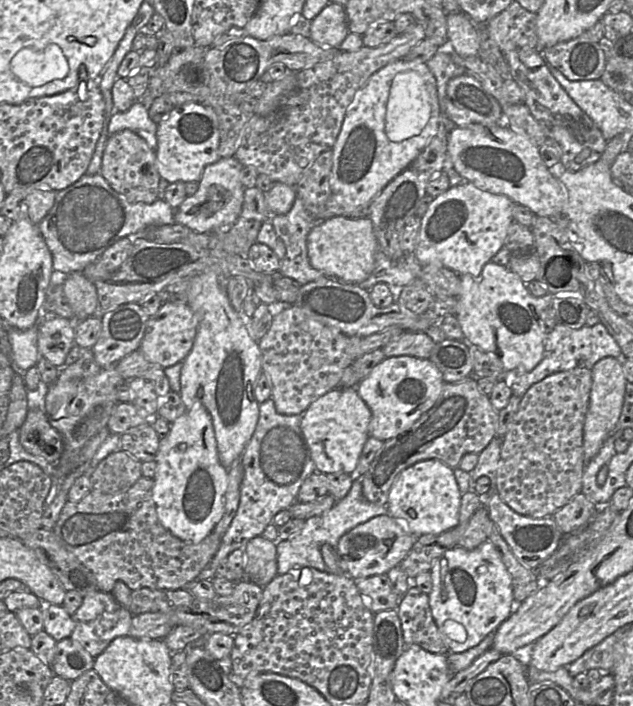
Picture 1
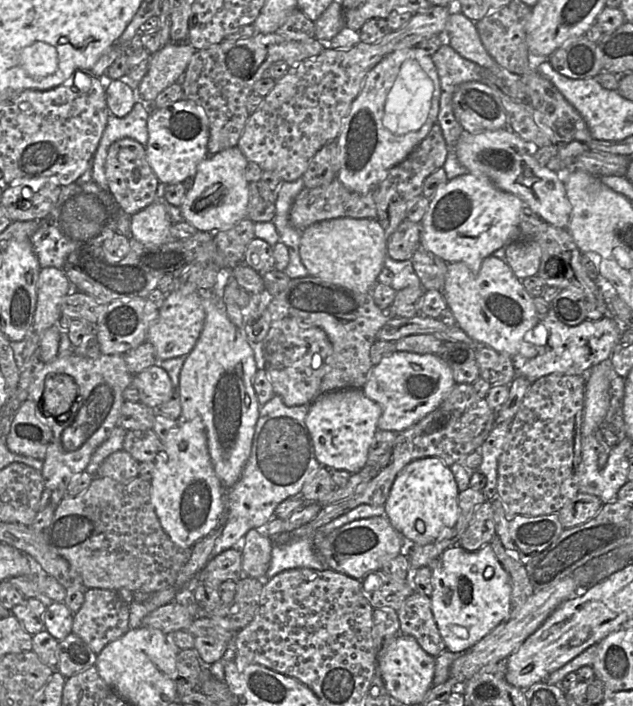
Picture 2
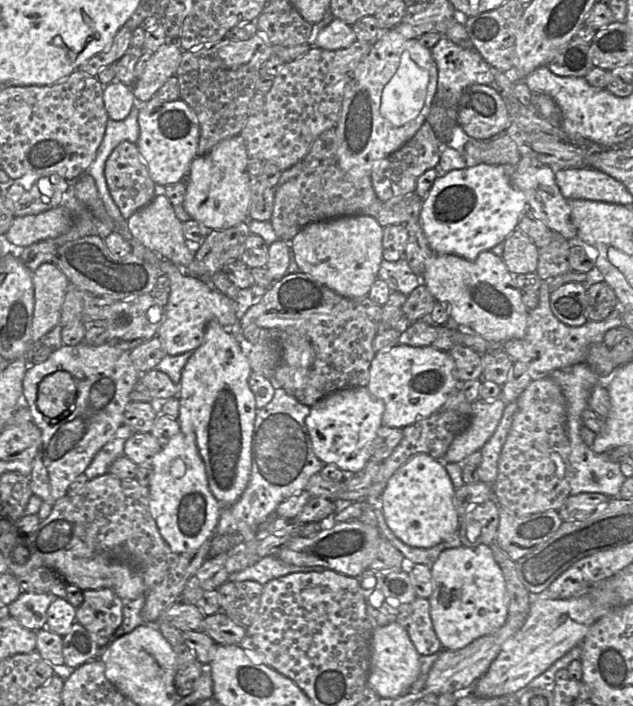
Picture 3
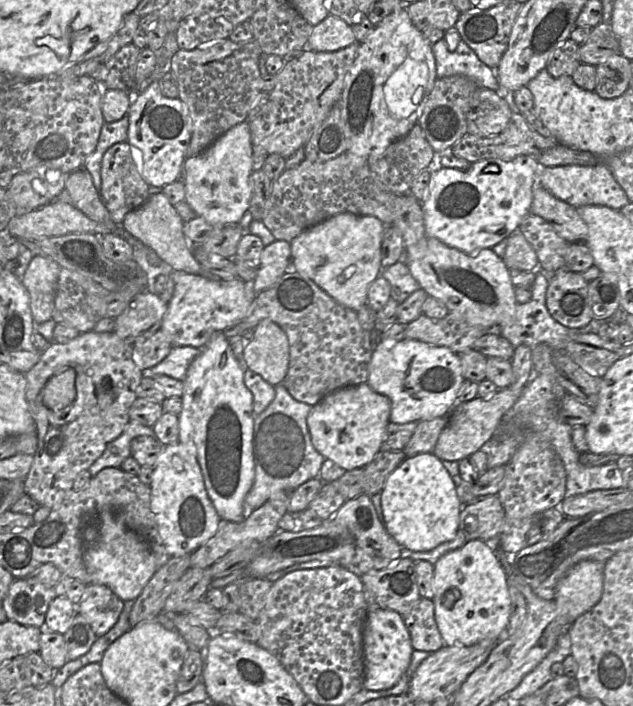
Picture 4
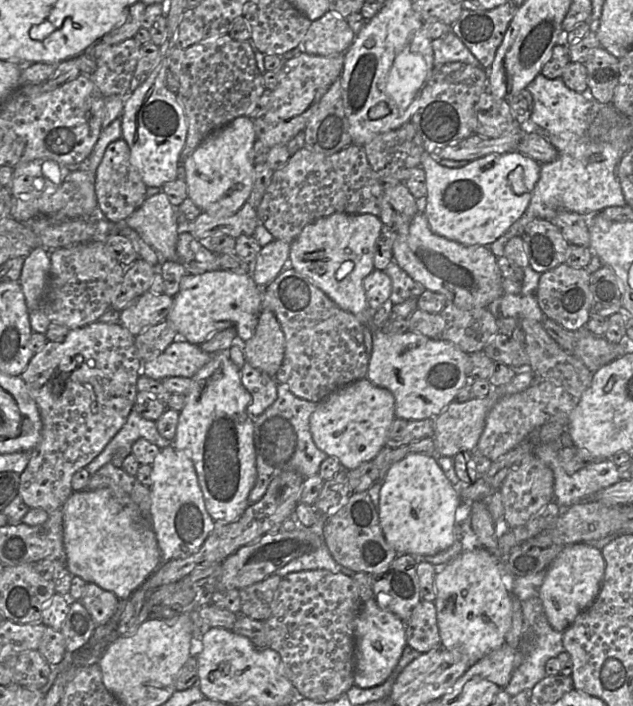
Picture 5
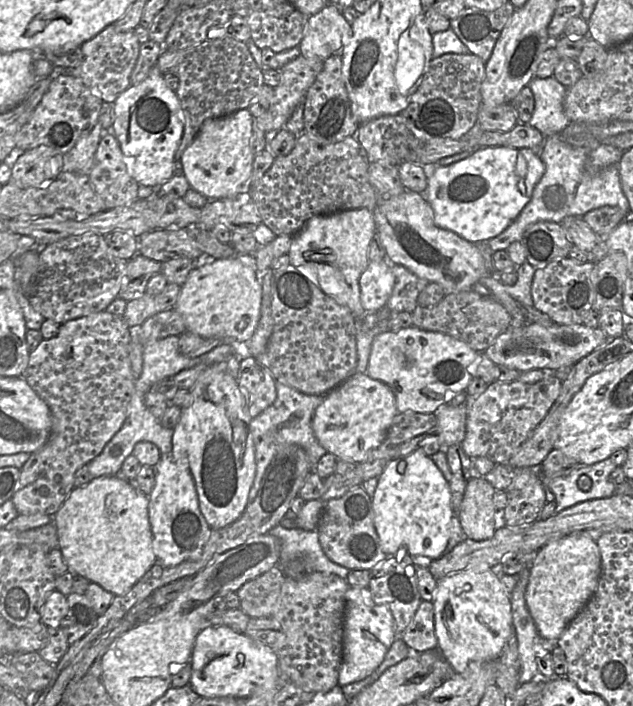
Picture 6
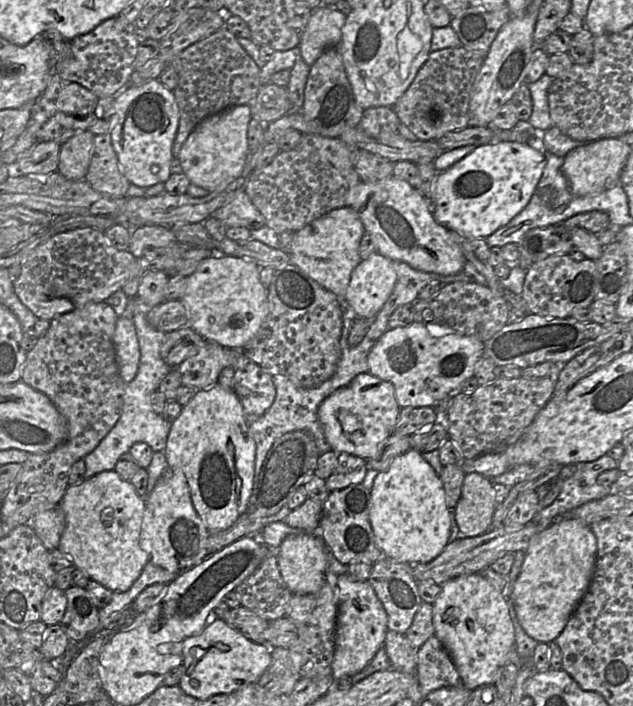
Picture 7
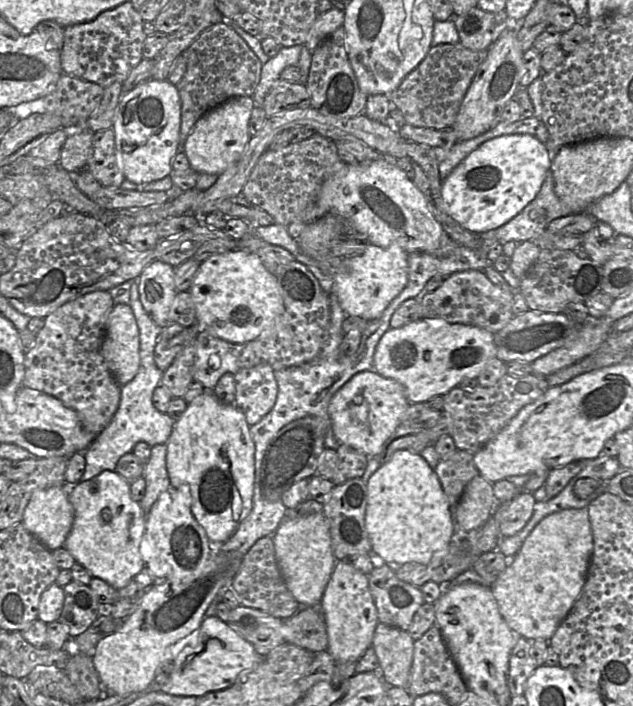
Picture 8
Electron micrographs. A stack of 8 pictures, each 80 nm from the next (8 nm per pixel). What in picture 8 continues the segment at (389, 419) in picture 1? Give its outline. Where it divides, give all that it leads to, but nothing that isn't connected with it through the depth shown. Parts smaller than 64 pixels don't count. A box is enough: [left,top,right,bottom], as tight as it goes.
[373,319,495,404]

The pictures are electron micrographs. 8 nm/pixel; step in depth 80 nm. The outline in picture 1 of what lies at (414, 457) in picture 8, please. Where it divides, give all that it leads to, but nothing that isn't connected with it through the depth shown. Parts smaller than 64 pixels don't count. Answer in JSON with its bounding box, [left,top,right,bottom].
[386,459,461,536]

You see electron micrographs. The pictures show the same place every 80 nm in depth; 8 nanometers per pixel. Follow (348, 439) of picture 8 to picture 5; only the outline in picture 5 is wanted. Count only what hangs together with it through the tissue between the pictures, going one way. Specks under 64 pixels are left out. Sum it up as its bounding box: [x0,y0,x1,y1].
[309,378,395,470]

